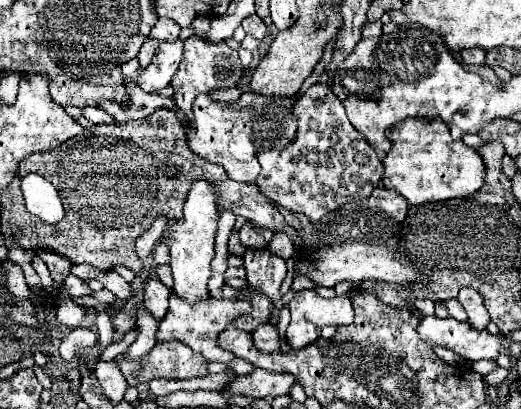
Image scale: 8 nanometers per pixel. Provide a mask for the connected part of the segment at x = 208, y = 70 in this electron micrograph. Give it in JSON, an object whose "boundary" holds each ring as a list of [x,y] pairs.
{"boundary":[[[192,35],[190,39],[184,41],[184,61],[180,63],[180,69],[172,79],[174,101],[188,115],[196,99],[194,97],[196,93],[208,93],[210,89],[216,89],[216,87],[234,87],[240,77],[242,77],[242,65],[236,50],[230,49],[224,42],[216,44],[206,41],[204,37]]]}

